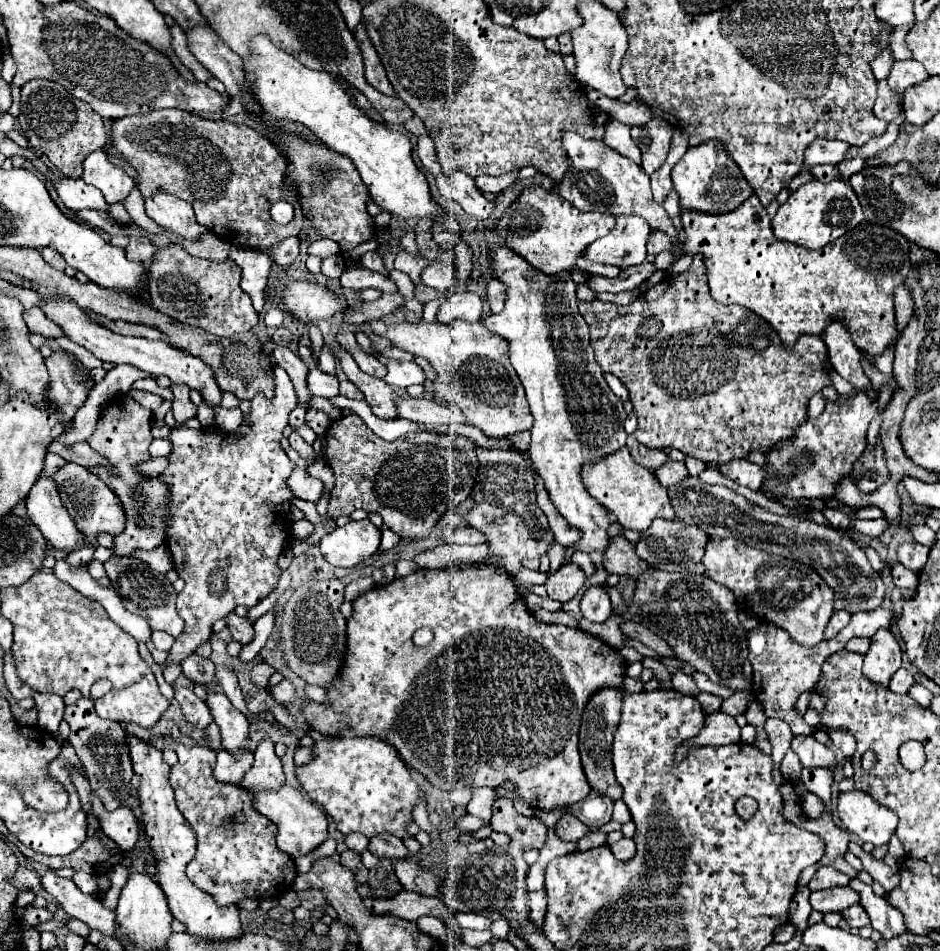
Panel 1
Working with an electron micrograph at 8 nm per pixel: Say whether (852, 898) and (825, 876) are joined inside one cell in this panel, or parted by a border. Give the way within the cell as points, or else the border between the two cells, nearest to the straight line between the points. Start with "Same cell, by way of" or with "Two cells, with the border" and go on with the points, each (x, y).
Two cells, with the border (811, 892), (823, 891), (824, 889), (831, 889), (849, 885)

